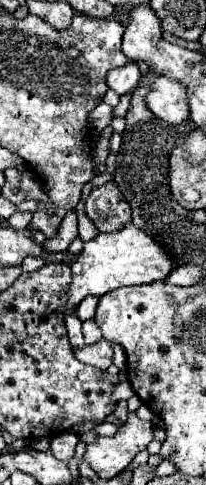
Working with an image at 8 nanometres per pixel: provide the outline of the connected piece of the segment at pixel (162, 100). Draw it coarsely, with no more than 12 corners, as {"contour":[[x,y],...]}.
{"contour":[[158,76],[146,102],[172,126],[190,118],[188,88]]}

